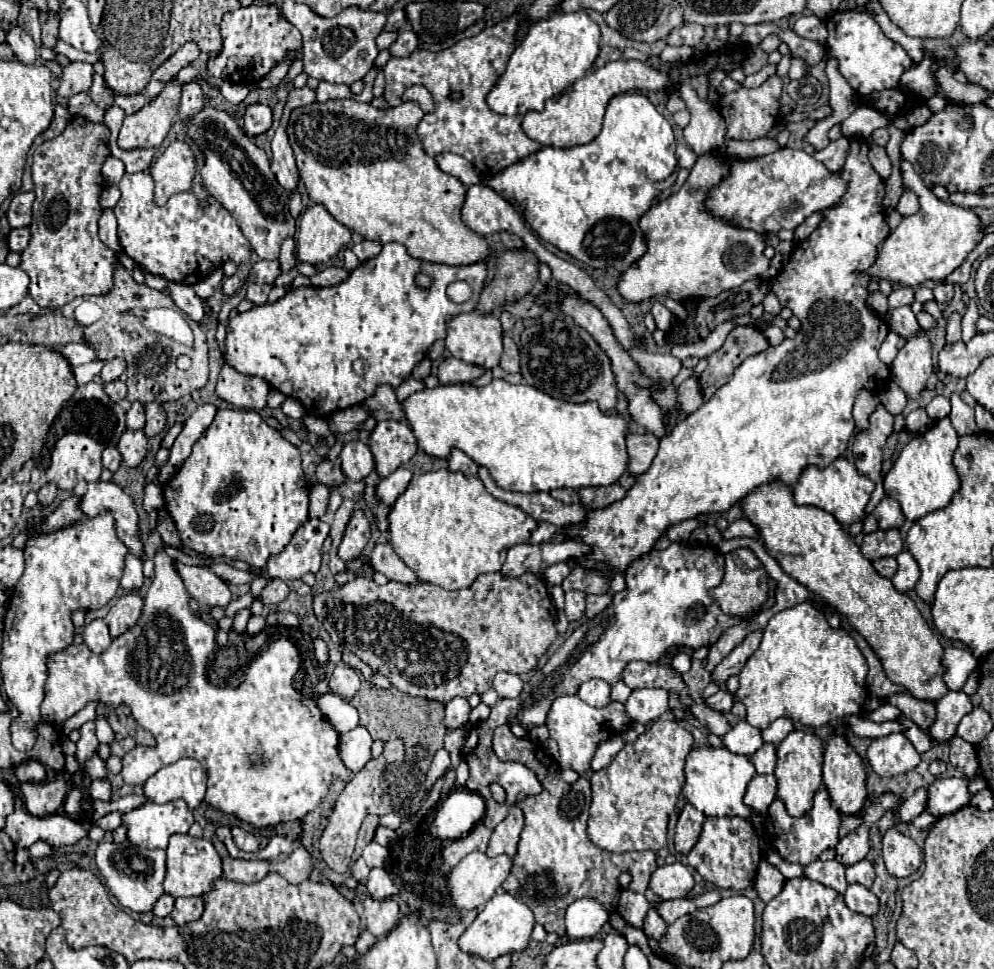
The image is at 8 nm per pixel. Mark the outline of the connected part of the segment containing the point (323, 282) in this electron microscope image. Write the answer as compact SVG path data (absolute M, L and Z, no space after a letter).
M333 266L333 268L325 268L323 272L315 274L311 278L311 284L313 286L335 286L335 284L343 282L347 276L349 276L349 272L345 268L335 268Z

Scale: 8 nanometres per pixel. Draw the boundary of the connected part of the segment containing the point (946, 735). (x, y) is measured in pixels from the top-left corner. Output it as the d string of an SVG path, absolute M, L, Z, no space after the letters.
M947 692L941 700L937 700L937 718L931 726L931 738L937 742L949 742L955 736L959 720L973 710L971 698L965 692Z

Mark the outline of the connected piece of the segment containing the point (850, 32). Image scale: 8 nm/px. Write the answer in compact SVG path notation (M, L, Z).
M835 12L827 20L827 30L827 56L839 60L839 72L859 96L873 90L897 88L901 74L914 66L909 54L883 34L879 24L867 12Z

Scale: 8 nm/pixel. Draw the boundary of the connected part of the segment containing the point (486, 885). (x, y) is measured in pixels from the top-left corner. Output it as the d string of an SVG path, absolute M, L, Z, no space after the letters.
M471 852L449 874L447 886L453 904L459 910L475 910L491 900L495 890L511 872L509 856L489 858L483 852Z

